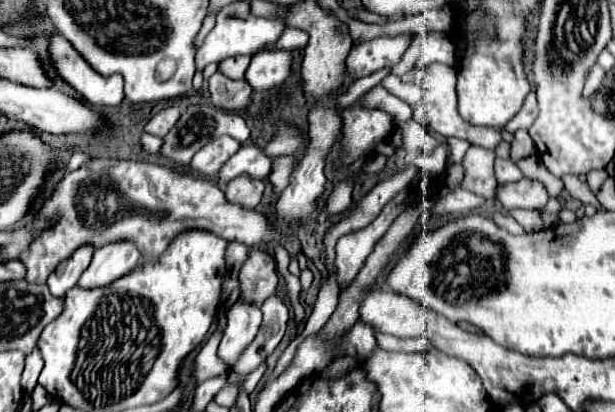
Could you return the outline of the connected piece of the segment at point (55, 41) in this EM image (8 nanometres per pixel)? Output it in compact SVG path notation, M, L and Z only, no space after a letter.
M59 33L49 38L49 53L57 75L71 85L89 105L119 105L123 101L123 77L103 77Z

